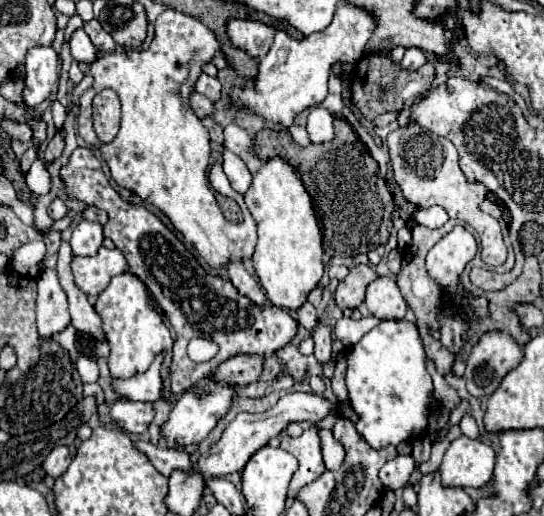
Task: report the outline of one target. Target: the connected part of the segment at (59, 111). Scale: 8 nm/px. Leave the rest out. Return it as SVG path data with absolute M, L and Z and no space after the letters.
M54 102L54 106L52 106L52 116L54 116L54 124L56 124L56 130L58 130L58 134L60 134L62 138L66 138L64 122L66 122L66 116L68 116L68 112L66 112L66 108L64 108L60 102Z

